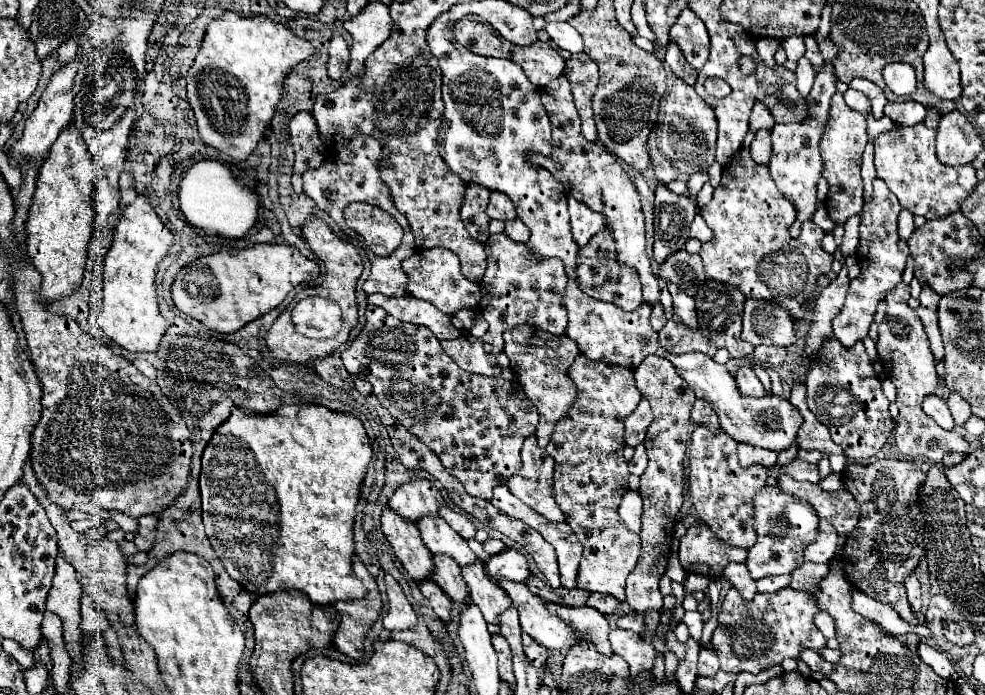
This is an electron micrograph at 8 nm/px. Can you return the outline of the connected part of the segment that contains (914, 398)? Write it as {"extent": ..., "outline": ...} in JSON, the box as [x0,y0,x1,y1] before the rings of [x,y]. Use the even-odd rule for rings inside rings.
{"extent":[878,282,968,464],"outline":[[[900,282],[898,288],[890,292],[890,304],[884,322],[878,326],[878,356],[884,364],[886,376],[892,380],[892,384],[898,388],[896,404],[900,408],[900,416],[896,420],[896,448],[906,458],[924,458],[934,464],[942,462],[942,456],[948,452],[960,452],[968,454],[968,442],[954,432],[942,430],[930,416],[922,412],[922,398],[928,394],[934,394],[938,388],[938,374],[934,366],[934,358],[930,356],[930,344],[926,340],[926,332],[922,328],[922,322],[916,316],[916,310],[908,306],[910,288]]]}

